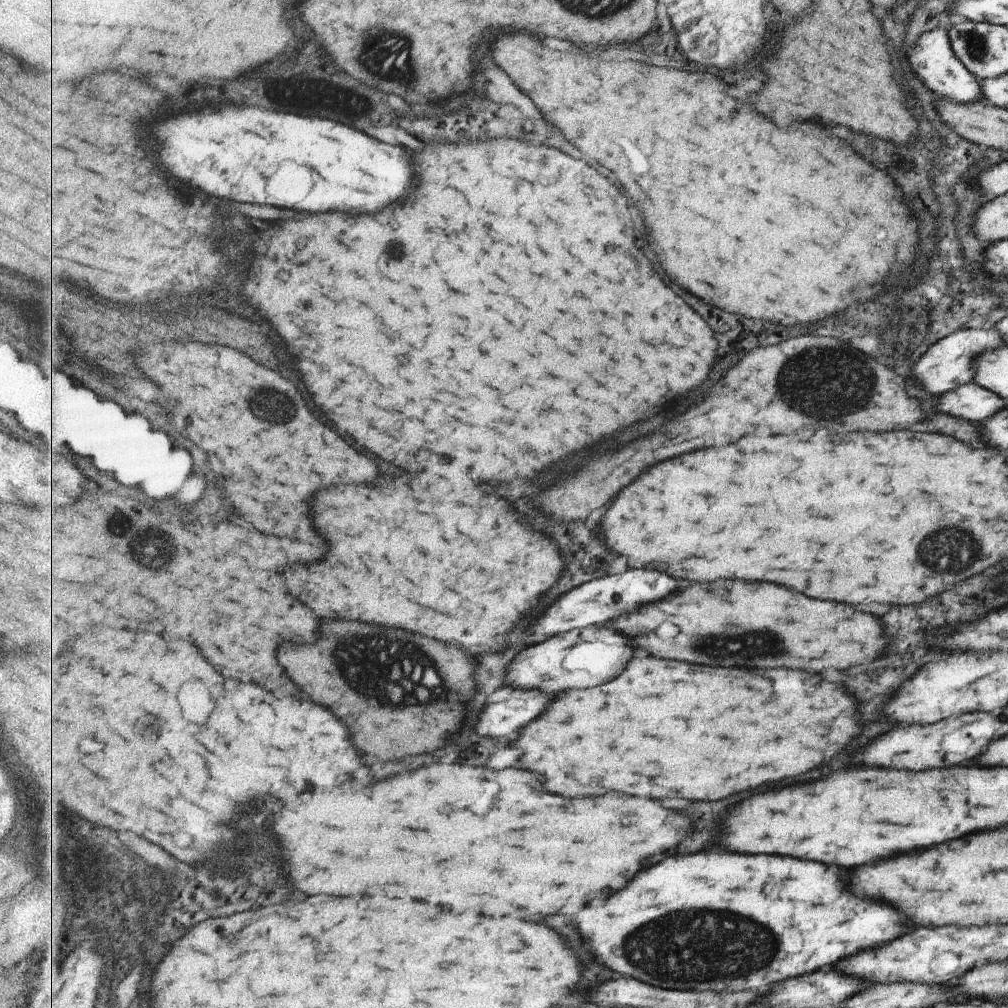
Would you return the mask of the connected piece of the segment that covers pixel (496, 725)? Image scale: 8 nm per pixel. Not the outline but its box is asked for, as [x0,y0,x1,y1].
[474,690,549,738]

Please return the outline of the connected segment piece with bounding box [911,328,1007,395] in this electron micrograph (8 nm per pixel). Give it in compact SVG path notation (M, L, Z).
M957 329L947 336L939 339L915 361L913 364L913 376L919 382L919 386L929 394L941 394L957 388L958 386L971 383L974 370L972 362L976 356L995 347L1007 345L1000 334L992 329L972 330Z

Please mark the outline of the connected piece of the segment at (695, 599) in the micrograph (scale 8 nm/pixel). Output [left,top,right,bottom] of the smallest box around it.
[613,580,885,672]

